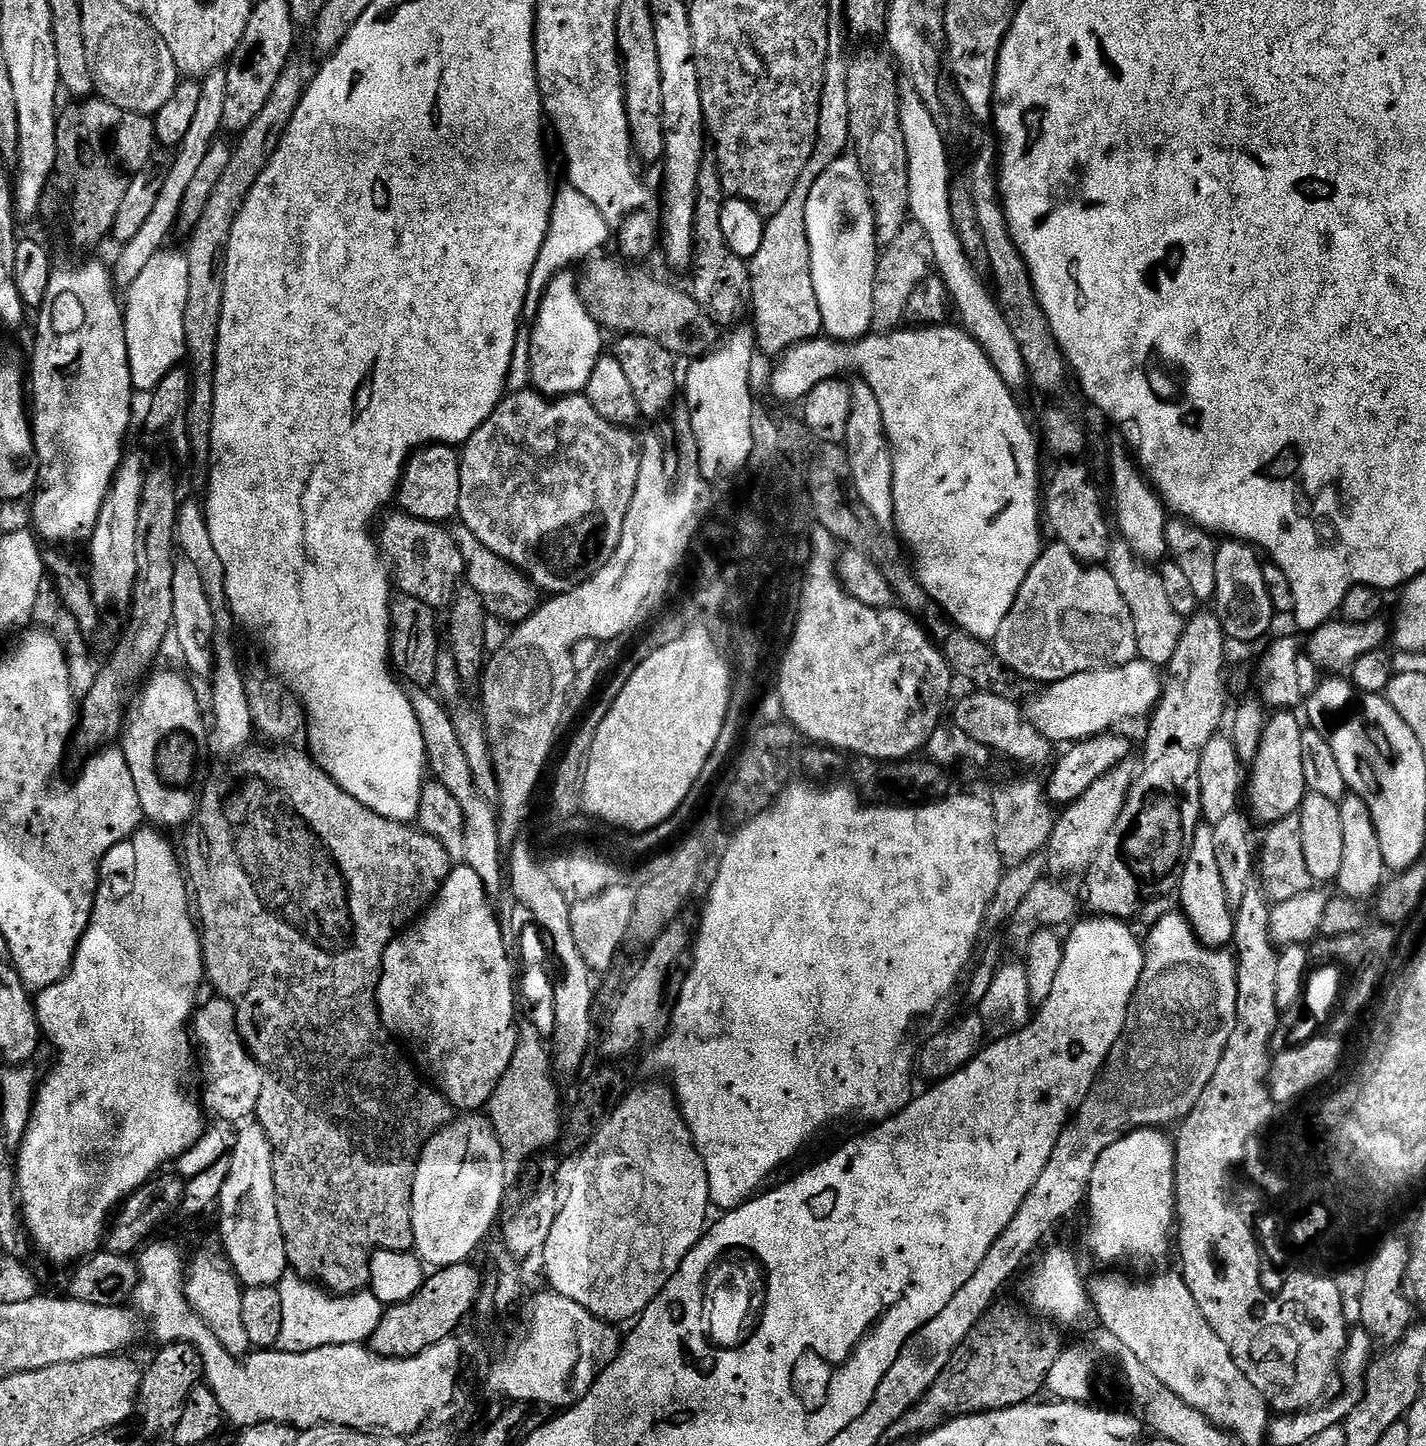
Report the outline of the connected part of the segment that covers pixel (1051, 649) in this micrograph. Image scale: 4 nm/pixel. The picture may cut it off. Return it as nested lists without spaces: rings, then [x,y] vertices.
[[[1052,542],[1041,551],[1030,574],[1026,574],[1026,582],[1022,582],[1014,606],[1010,606],[1010,614],[1002,622],[1002,630],[998,630],[994,651],[1004,667],[1017,677],[1041,680],[1044,686],[1056,684],[1074,674],[1117,668],[1137,659],[1134,618],[1130,618],[1130,606],[1107,567],[1085,566],[1065,544]]]

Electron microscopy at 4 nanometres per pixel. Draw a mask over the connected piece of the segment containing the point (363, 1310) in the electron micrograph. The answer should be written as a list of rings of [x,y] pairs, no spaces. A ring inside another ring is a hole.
[[[295,1274],[285,1275],[276,1287],[282,1306],[282,1326],[276,1346],[282,1352],[306,1353],[322,1346],[365,1343],[386,1311],[385,1305],[370,1290],[344,1297],[328,1295],[319,1285]]]

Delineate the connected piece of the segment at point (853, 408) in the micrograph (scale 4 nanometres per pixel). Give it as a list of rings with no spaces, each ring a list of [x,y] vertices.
[[[864,380],[851,381],[850,416],[846,422],[846,434],[843,445],[850,462],[850,474],[858,490],[862,506],[881,526],[891,525],[894,521],[894,466],[892,465],[892,447],[888,445],[888,435],[882,422],[882,406],[874,398],[874,390]]]

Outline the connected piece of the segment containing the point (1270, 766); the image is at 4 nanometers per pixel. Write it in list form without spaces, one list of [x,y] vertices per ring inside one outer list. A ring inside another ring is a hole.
[[[1276,710],[1267,717],[1262,742],[1258,748],[1258,758],[1250,766],[1250,775],[1246,780],[1246,804],[1252,807],[1251,815],[1261,820],[1264,826],[1278,822],[1287,816],[1297,815],[1302,806],[1309,789],[1306,784],[1305,775],[1302,768],[1302,720],[1296,717],[1297,713],[1292,710]]]

